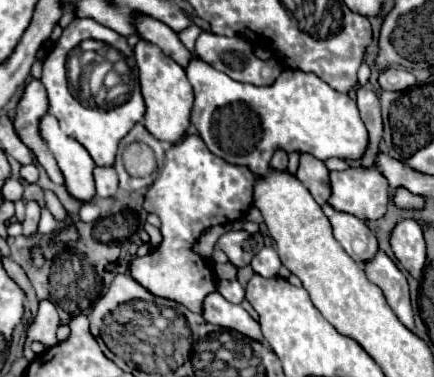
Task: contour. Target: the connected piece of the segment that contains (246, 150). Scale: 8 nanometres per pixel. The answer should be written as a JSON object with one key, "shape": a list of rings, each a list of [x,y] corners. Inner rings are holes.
{"shape":[[[197,56],[189,60],[189,64],[185,66],[185,72],[195,90],[191,122],[199,130],[199,136],[203,138],[207,148],[215,156],[225,158],[231,164],[249,166],[257,176],[263,176],[269,170],[269,160],[277,148],[283,148],[285,152],[293,152],[293,150],[309,152],[319,160],[327,160],[331,156],[357,160],[365,152],[367,130],[359,116],[355,100],[351,100],[347,94],[333,90],[319,76],[311,72],[285,68],[271,86],[255,86],[255,84],[243,84],[243,82],[229,78],[227,74],[215,70],[211,64],[199,60]]]}

